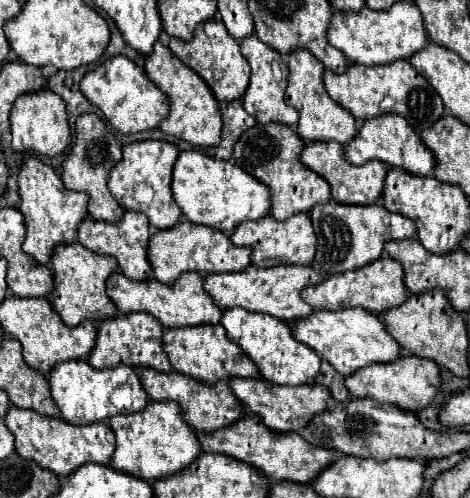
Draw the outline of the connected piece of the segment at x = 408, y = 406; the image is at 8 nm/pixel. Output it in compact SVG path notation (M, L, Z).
M404 355L394 363L368 365L358 369L354 375L346 377L346 387L352 397L378 399L378 403L390 403L404 411L420 411L428 407L436 397L440 385L442 385L440 367L434 361L422 359L416 355Z

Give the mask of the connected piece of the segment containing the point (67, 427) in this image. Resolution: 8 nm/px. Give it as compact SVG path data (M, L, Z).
M10 407L6 425L16 437L16 451L24 459L32 459L40 463L44 469L54 471L58 477L72 475L78 467L86 463L100 463L100 465L110 465L110 459L114 455L116 439L114 431L110 431L108 423L92 423L92 425L72 425L66 423L60 417L44 417L36 411L30 409L18 409Z

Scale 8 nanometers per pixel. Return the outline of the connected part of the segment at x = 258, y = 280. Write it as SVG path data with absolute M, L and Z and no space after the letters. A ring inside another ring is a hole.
M250 265L246 271L240 271L240 273L208 273L204 279L204 289L212 295L212 299L222 309L244 307L246 311L268 313L278 319L284 319L286 323L294 323L314 313L314 309L302 299L300 293L306 287L320 283L324 279L326 275L312 269L310 265L278 265L278 267L268 267L268 269Z

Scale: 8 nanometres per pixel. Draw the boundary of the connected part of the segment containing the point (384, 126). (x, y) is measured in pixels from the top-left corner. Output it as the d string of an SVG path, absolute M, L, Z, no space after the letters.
M386 113L386 115L378 115L374 119L366 119L358 131L358 135L354 137L354 141L350 141L346 147L346 161L352 165L364 165L372 159L378 159L386 165L392 167L404 167L406 171L414 173L414 175L432 175L436 169L436 157L432 155L432 151L422 145L420 135L406 123L406 119L402 119L402 115L394 115L394 113Z

